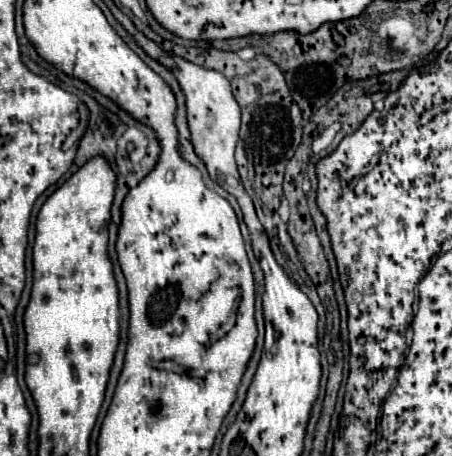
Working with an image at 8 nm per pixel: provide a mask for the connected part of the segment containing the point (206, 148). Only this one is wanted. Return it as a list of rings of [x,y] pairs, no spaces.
[[[172,57],[172,59],[176,63],[176,69],[172,69],[172,73],[186,95],[188,125],[190,125],[196,155],[206,163],[212,179],[218,179],[218,171],[238,173],[236,161],[234,161],[234,149],[236,149],[238,131],[240,131],[240,105],[232,95],[230,81],[214,69],[204,69],[182,57]]]

